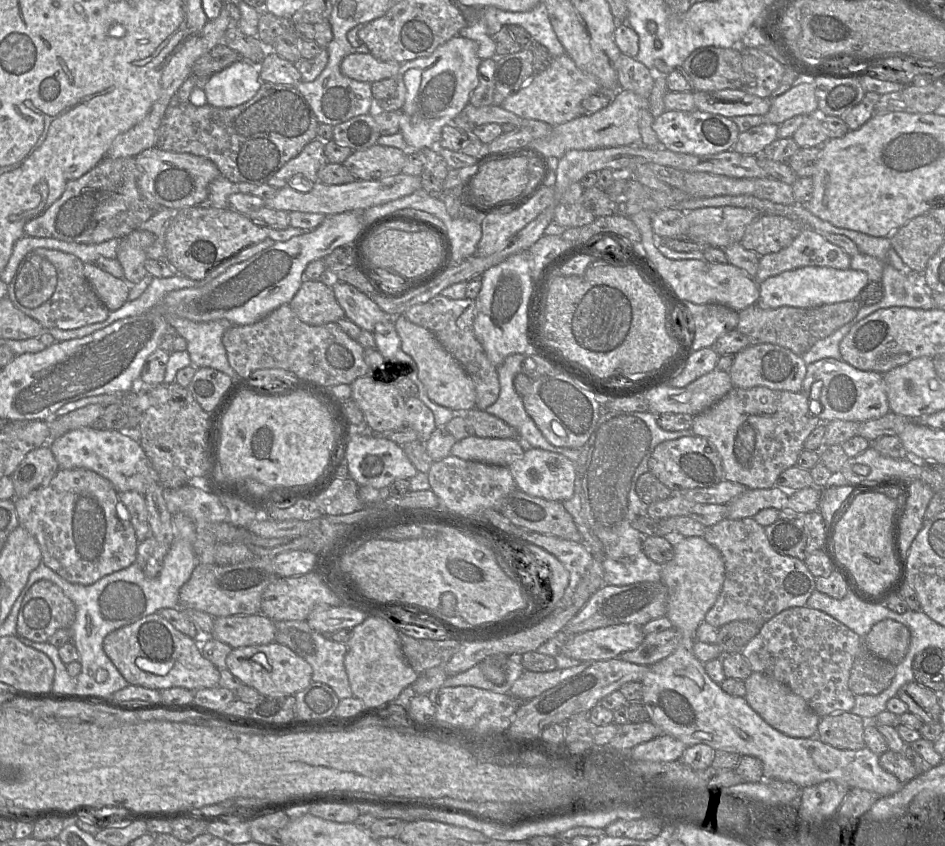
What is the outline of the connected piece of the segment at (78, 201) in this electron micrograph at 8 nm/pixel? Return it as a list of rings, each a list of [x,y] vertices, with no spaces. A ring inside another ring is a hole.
[[[105,157],[94,168],[76,180],[67,183],[62,196],[43,214],[24,225],[24,236],[54,238],[65,242],[98,244],[117,238],[122,239],[140,229],[142,224],[155,215],[161,207],[153,198],[145,196],[137,186],[138,169],[135,157]]]

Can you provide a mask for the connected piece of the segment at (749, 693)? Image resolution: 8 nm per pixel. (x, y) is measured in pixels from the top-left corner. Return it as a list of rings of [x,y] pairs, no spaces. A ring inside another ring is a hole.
[[[752,672],[745,680],[746,701],[770,726],[793,738],[811,738],[817,734],[820,717],[806,701],[783,683],[763,673]]]

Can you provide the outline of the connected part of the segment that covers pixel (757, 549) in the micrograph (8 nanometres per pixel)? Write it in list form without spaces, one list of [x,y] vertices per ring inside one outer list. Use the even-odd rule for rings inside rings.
[[[753,518],[723,519],[706,527],[704,539],[717,548],[724,560],[725,579],[721,592],[705,616],[710,625],[721,626],[736,620],[764,624],[783,610],[805,606],[815,590],[815,577],[796,557],[776,552],[765,532]]]

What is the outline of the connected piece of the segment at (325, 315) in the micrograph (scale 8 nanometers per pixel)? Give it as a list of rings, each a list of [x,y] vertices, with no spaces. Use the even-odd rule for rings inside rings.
[[[304,281],[288,304],[305,324],[320,326],[345,318],[331,285],[320,281]]]

